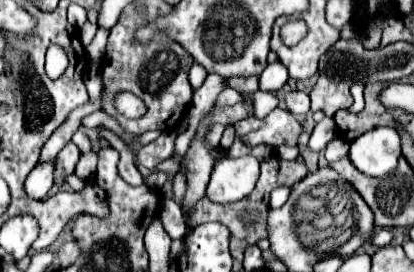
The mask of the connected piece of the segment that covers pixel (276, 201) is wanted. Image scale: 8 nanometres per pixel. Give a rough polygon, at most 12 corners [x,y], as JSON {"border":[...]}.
{"border":[[281,187],[271,195],[271,209],[279,209],[287,197],[289,187]]}

